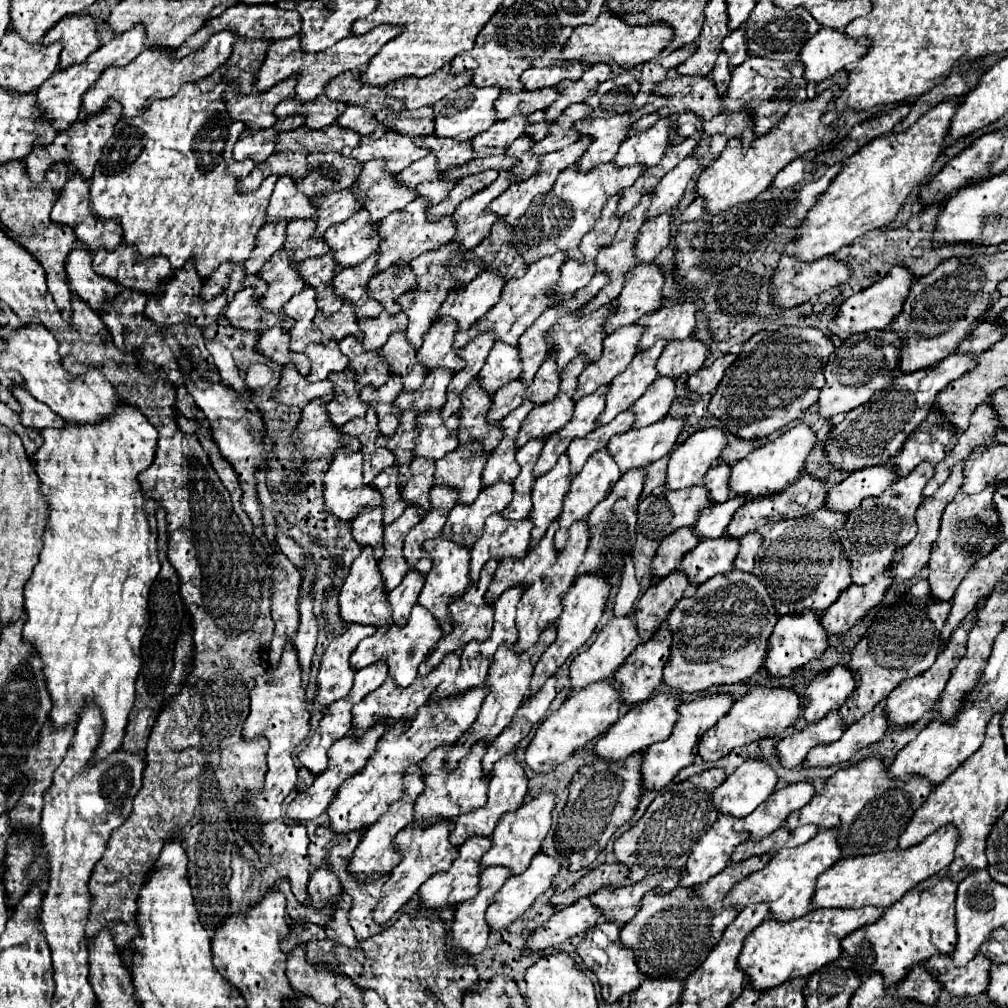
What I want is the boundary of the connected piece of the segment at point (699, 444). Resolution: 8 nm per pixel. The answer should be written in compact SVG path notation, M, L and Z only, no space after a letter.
M718 427L692 433L672 455L666 473L668 489L684 489L700 485L706 471L718 461L720 451L728 443L726 433Z

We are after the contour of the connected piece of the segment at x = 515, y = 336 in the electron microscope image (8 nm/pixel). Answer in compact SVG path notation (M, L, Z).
M558 251L554 255L546 255L544 259L532 263L526 271L524 277L516 277L516 279L508 279L502 291L500 301L480 319L476 321L476 325L472 325L466 331L458 331L456 333L456 347L464 347L468 341L472 341L478 333L482 333L484 329L494 329L496 331L496 339L502 339L504 343L516 345L520 335L534 323L534 319L538 319L542 315L544 309L552 307L556 303L556 295L552 293L552 289L556 287L556 281L560 279L560 265L568 259L568 255L564 251Z

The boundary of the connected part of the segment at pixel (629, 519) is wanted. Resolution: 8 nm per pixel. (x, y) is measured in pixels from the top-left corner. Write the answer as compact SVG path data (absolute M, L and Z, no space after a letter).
M630 469L620 477L620 481L612 487L608 497L596 505L588 517L590 525L590 543L584 555L582 565L578 567L578 575L588 571L602 571L606 575L620 575L624 557L632 553L634 541L636 541L636 505L640 499L640 493L646 483L646 471L644 469Z

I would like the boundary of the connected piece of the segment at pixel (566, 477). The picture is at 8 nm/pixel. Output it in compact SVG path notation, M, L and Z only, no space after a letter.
M566 453L558 457L558 463L550 469L550 473L536 479L532 489L532 503L534 503L534 509L532 509L534 529L530 539L532 547L544 537L550 521L560 515L570 481L572 481L570 461Z

